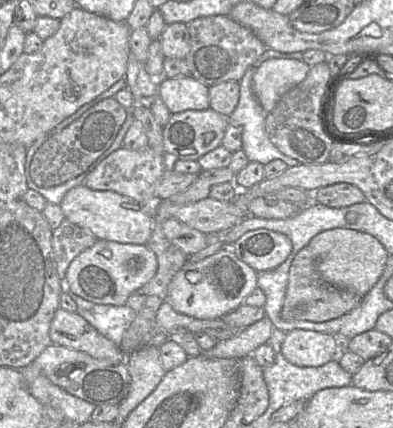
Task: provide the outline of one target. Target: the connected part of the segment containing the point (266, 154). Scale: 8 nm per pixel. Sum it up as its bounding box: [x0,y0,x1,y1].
[229,48,303,167]

